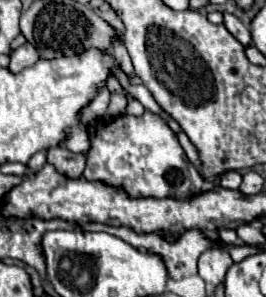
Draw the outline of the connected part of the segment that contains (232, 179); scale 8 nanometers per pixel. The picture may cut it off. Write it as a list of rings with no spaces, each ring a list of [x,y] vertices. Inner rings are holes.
[[[226,171],[222,177],[220,177],[220,185],[224,189],[238,189],[242,183],[242,175],[238,171]]]

